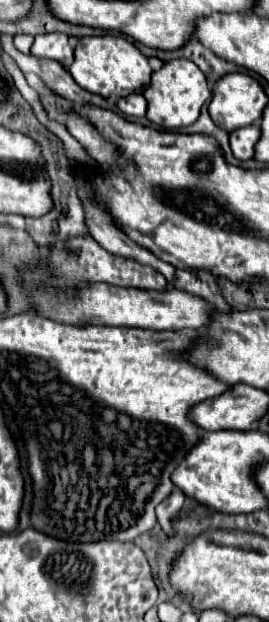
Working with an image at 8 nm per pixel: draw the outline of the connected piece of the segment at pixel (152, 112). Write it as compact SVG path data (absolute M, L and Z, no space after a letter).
M176 59L176 61L164 63L160 71L152 73L152 81L142 95L146 97L146 103L148 103L146 117L152 123L160 125L162 129L178 129L178 127L192 125L198 119L202 105L210 99L204 73L198 69L198 65L194 65L188 59Z

